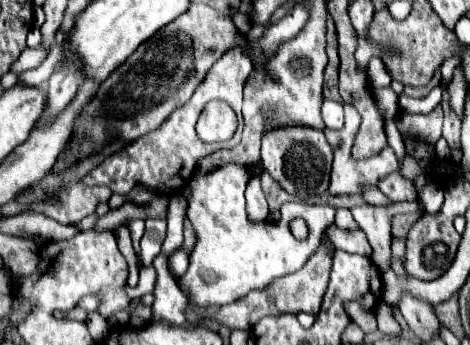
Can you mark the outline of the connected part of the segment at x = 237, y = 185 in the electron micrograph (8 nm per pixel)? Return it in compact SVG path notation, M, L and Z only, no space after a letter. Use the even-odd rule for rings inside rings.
M228 164L206 176L194 176L188 182L192 194L188 198L186 218L198 234L198 242L190 252L190 266L180 278L180 286L194 306L232 304L250 290L266 288L272 280L300 270L312 252L316 252L316 246L320 246L326 228L334 222L334 206L310 206L301 202L285 203L278 222L252 222L246 214L246 184L248 170L236 164ZM298 216L306 220L310 230L310 236L302 242L296 240L288 228L288 222Z

